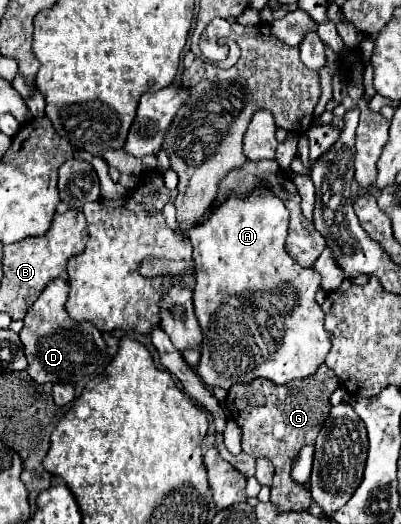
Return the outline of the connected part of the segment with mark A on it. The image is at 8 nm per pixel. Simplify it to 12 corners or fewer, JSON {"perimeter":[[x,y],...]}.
{"perimeter":[[266,185],[190,231],[198,375],[318,371],[320,275]]}

